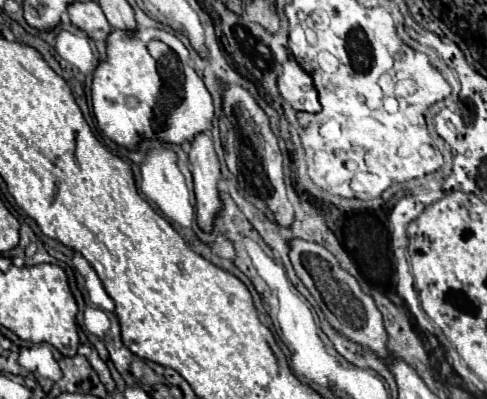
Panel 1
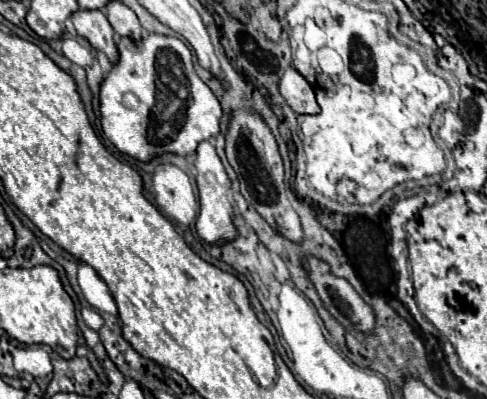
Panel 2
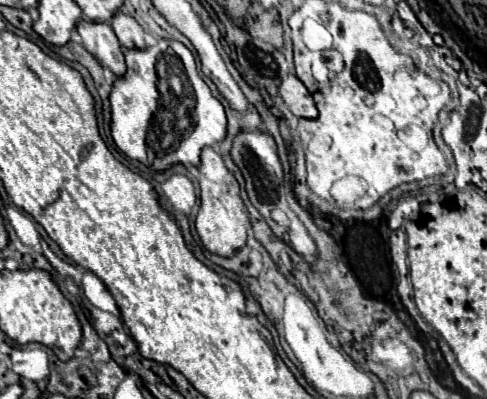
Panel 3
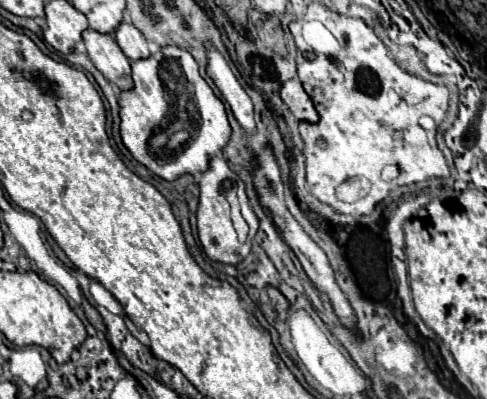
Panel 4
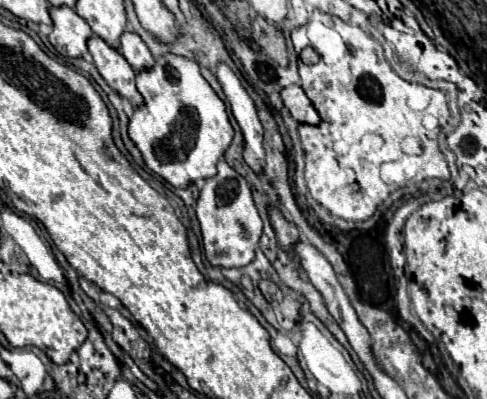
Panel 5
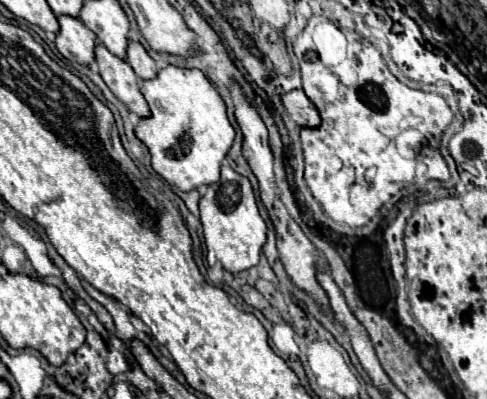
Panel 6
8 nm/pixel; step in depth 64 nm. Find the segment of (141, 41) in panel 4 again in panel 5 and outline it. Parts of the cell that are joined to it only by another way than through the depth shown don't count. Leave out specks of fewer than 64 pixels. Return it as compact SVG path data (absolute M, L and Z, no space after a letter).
M124 32L122 34L122 46L120 46L120 52L124 54L124 58L128 60L128 64L136 70L136 72L142 72L142 70L148 70L152 68L152 64L156 62L152 58L152 54L148 52L146 44L142 42L142 38L134 32Z

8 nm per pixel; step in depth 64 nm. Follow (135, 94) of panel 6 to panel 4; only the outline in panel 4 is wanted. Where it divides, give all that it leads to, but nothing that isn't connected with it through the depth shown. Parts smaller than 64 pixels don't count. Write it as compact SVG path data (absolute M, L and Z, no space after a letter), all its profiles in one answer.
M92 28L84 32L84 46L94 62L94 66L104 74L104 78L116 84L120 90L132 90L132 70L130 62L116 44L116 40L108 34L100 34Z

